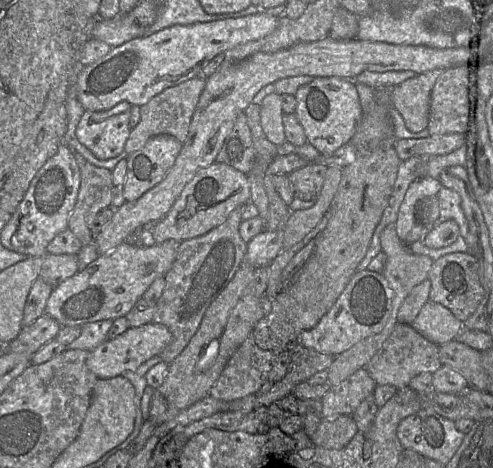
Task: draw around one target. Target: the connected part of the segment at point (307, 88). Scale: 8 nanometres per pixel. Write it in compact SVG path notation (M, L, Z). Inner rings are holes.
M316 77L311 82L300 86L294 96L297 102L295 115L304 129L307 141L322 156L334 155L351 141L364 114L354 81L338 77Z

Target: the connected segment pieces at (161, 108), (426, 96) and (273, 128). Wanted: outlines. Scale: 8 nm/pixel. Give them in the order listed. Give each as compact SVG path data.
M201 74L176 86L166 88L142 105L140 107L140 121L136 127L131 129L125 143L124 153L130 155L141 149L150 138L163 134L171 135L184 143L206 82L207 77Z
M433 70L415 75L389 89L389 105L397 109L411 133L419 133L428 125L430 94L440 73Z
M273 92L266 96L260 105L260 124L266 138L277 147L286 143L283 116L281 95Z

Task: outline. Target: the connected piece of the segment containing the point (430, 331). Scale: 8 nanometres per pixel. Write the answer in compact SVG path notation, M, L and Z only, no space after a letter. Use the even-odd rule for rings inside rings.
M428 301L411 326L431 342L441 346L458 337L463 323L443 305Z

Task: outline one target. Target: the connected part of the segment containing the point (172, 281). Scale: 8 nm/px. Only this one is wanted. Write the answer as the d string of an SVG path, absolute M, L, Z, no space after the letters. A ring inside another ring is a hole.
M246 204L238 206L225 222L208 233L178 243L175 261L171 269L165 274L166 287L155 305L152 319L152 322L165 325L172 334L171 342L160 354L161 361L165 360L171 363L185 349L197 332L208 308L223 292L244 262L248 242L242 239L239 228L245 206Z

